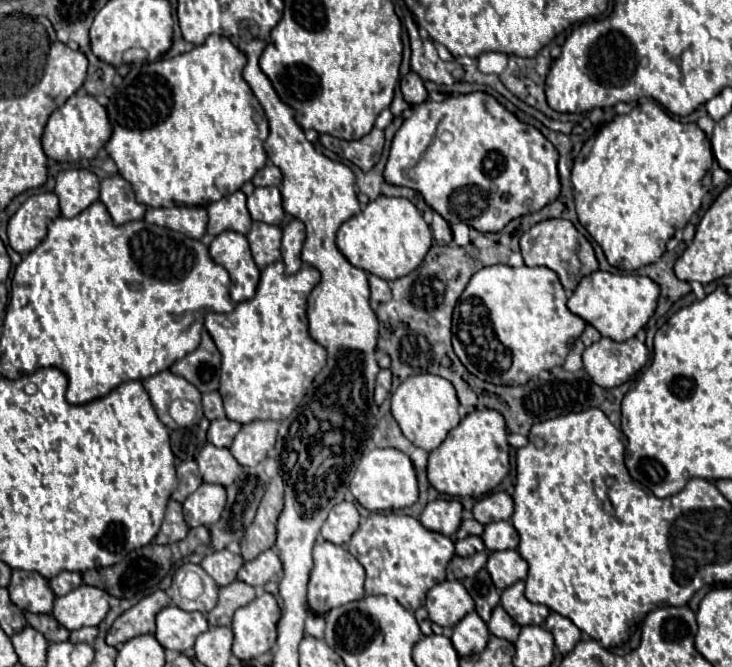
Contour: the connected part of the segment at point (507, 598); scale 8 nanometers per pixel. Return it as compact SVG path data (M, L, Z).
M519 580L517 584L505 588L503 594L501 594L501 606L521 626L527 626L527 624L543 626L551 610L547 606L541 606L541 604L537 606L537 604L529 602L523 592L525 592L525 582L523 580Z

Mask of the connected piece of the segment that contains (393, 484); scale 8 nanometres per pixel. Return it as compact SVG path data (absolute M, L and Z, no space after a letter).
M375 448L363 454L351 480L351 494L361 506L365 506L371 512L401 510L413 506L419 498L419 486L411 458L395 448Z

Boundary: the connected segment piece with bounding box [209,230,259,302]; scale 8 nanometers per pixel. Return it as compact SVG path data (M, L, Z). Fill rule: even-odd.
M223 232L209 246L211 258L225 266L231 276L231 300L241 302L255 296L259 284L259 268L255 266L249 242L239 232Z

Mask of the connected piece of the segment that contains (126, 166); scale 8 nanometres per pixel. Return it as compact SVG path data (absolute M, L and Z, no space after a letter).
M211 34L205 44L195 46L191 52L129 66L129 72L115 82L107 104L113 134L105 150L115 160L119 174L131 182L141 204L151 208L171 208L173 204L207 206L237 192L265 166L263 142L267 140L269 124L261 104L241 76L243 66L245 54L225 36Z

